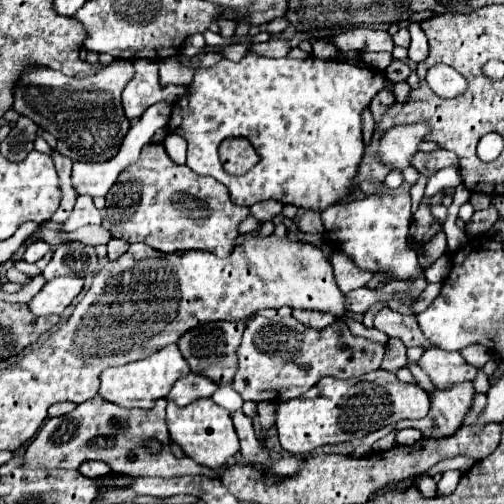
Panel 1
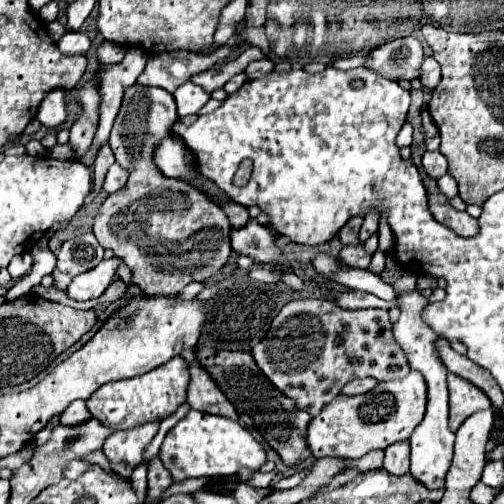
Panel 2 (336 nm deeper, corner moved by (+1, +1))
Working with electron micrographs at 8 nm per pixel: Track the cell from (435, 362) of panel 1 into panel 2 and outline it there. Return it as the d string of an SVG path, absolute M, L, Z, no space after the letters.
M448 374L448 390L450 390L450 428L452 430L456 430L470 414L484 408L492 408L492 402L478 386L474 386L472 382L466 382L456 374Z

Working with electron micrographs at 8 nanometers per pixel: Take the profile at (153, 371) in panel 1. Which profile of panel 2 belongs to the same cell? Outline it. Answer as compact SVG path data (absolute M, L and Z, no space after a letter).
M176 356L168 360L164 366L146 372L142 376L134 376L130 380L118 380L118 382L108 382L100 386L88 400L86 406L94 418L100 418L106 426L112 426L116 430L128 430L134 426L140 426L144 422L150 422L152 418L166 418L180 404L186 402L186 388L188 388L188 364L184 362L182 356Z

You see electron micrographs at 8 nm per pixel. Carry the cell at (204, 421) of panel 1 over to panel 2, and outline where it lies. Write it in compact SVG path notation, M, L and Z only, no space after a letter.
M190 410L164 438L160 448L160 458L164 466L168 466L172 478L176 482L186 478L202 478L202 476L234 476L240 466L248 466L258 470L266 462L266 452L254 436L240 426L238 422L212 416L208 412Z

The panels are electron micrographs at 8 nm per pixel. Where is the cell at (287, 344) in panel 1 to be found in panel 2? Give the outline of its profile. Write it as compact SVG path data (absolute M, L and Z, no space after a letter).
M294 300L294 302L288 302L288 304L276 314L276 318L272 320L268 334L252 348L252 356L254 356L254 360L256 360L256 364L258 364L258 368L262 370L262 374L268 376L268 380L270 380L282 394L286 394L288 398L292 398L294 404L296 404L300 410L308 412L310 416L316 416L316 414L322 410L322 406L326 406L336 394L340 394L340 390L342 390L350 380L354 380L354 378L372 376L372 378L378 378L378 380L384 382L384 380L404 378L404 376L410 372L410 366L408 366L408 360L404 358L404 352L400 350L400 346L396 346L396 342L394 342L394 338L392 338L392 322L390 322L390 318L388 318L388 310L372 310L372 308L370 308L370 310L344 310L344 308L340 308L340 306L336 306L334 302L328 302L328 300Z

